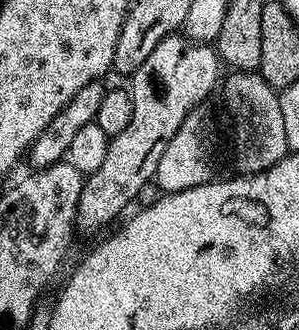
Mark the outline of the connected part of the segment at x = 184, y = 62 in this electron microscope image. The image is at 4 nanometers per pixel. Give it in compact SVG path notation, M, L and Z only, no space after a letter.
M182 34L165 36L160 46L144 58L144 66L137 68L128 80L132 122L128 122L121 134L109 137L100 170L83 179L76 221L79 233L98 232L105 224L112 223L145 190L146 183L153 181L156 166L160 166L160 158L176 130L199 107L198 103L219 87L218 68L218 53L211 45L197 44Z

